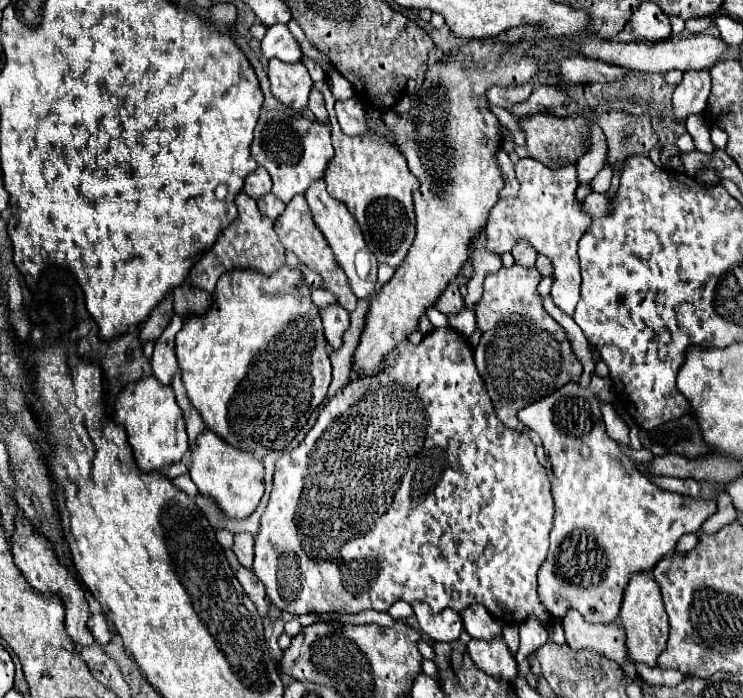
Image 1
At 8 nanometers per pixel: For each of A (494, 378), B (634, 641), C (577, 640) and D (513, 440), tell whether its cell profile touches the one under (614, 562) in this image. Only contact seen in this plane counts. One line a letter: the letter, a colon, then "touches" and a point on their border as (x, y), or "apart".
A: touches (540, 399)
B: touches (624, 589)
C: touches (586, 619)
D: touches (546, 554)

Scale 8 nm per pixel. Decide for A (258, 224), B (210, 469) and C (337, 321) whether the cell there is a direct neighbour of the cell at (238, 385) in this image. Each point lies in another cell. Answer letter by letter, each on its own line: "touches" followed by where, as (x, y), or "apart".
A: touches (246, 268)
B: touches (231, 446)
C: touches (322, 327)

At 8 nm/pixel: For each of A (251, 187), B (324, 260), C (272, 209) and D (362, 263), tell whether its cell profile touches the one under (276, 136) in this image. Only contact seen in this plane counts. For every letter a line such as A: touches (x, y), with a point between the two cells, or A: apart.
A: touches (268, 174)
B: touches (294, 197)
C: touches (277, 198)
D: touches (311, 184)

